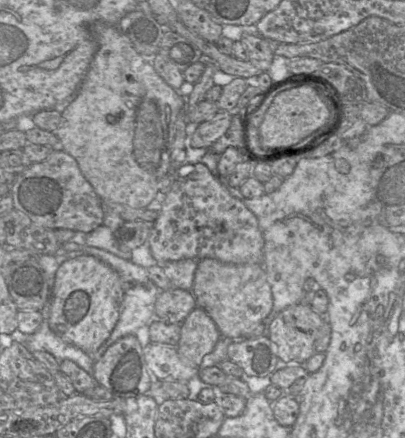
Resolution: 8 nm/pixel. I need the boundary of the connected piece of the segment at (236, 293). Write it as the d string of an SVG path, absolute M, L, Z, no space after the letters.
M212 258L199 260L191 289L198 307L203 309L217 326L223 338L244 339L261 323L272 310L273 298L265 269L262 264L228 264Z

